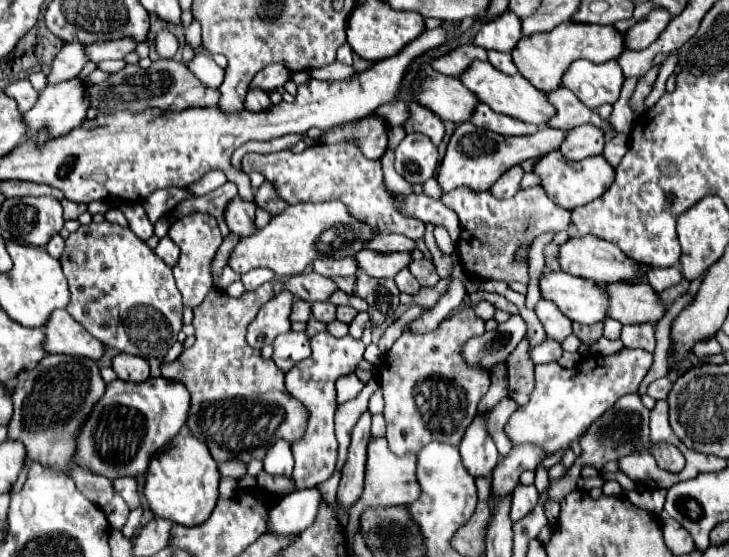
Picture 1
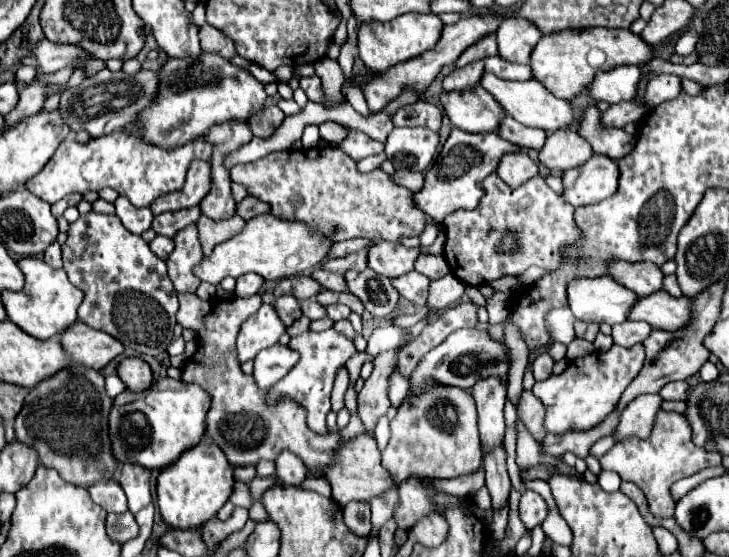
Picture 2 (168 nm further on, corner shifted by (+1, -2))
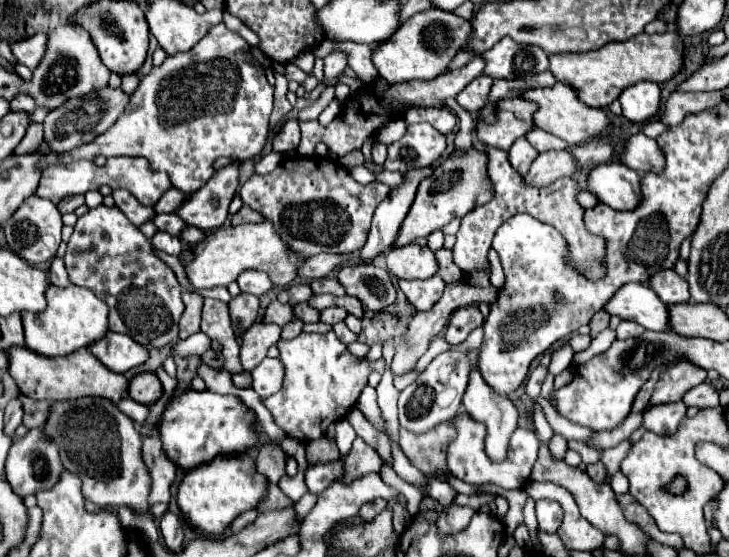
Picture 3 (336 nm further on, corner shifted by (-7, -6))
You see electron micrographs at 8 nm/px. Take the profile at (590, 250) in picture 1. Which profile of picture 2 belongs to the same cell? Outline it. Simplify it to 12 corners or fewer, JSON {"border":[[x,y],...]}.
{"border":[[612,260],[608,274],[640,298],[662,288],[652,262]]}

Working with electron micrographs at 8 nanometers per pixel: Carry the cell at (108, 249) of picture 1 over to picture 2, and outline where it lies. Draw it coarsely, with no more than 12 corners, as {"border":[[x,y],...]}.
{"border":[[116,216],[70,224],[78,318],[138,354],[174,340],[164,260]]}

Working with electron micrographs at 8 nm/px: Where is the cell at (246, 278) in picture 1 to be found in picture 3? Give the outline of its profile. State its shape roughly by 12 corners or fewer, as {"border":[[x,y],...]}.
{"border":[[242,272],[242,292],[262,296],[272,288],[266,272]]}

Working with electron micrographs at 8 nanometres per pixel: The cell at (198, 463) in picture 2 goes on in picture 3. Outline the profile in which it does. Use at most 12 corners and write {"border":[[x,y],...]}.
{"border":[[250,454],[192,468],[178,506],[206,536],[266,498]]}

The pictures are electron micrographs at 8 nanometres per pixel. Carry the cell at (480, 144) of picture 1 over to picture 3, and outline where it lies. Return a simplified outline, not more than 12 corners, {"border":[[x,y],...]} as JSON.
{"border":[[452,154],[420,182],[406,246],[492,198],[486,154]]}

